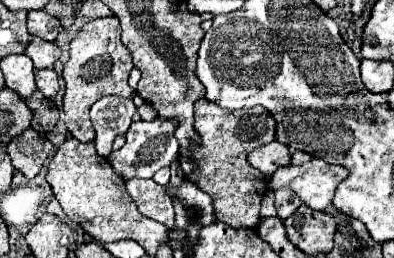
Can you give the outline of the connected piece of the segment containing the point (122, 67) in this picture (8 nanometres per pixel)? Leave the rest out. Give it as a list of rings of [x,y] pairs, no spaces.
[[[117,16],[91,20],[79,30],[79,34],[71,40],[69,60],[63,66],[63,80],[65,80],[63,110],[65,110],[65,124],[71,136],[75,136],[79,142],[89,142],[95,138],[95,130],[91,130],[89,108],[101,96],[115,94],[129,98],[133,94],[131,86],[127,84],[131,70],[133,70],[131,52],[121,42],[121,24]]]

